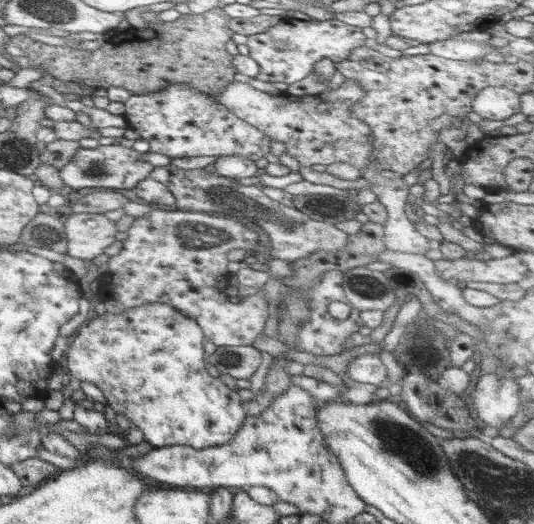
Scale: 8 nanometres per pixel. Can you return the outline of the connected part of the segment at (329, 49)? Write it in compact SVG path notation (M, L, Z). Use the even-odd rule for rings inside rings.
M336 18L323 21L298 21L284 19L264 32L252 34L245 43L250 56L259 67L258 81L267 84L285 83L287 86L300 81L313 71L314 63L322 58L329 58L332 63L344 61L352 49L364 46L365 36L360 27L346 25Z

